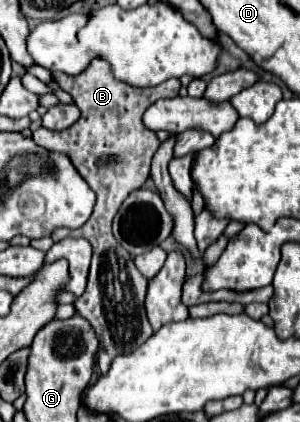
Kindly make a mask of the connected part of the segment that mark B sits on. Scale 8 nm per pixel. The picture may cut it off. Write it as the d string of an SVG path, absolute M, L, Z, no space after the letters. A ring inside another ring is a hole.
M95 59L81 75L53 75L59 87L71 93L71 97L75 99L75 105L81 109L81 119L65 131L49 131L39 127L33 133L33 141L43 149L65 153L71 159L73 167L79 171L79 175L97 193L95 211L81 229L55 229L51 237L53 241L61 241L65 237L83 237L93 247L87 289L81 297L77 297L75 309L93 325L97 339L101 339L97 359L101 373L107 373L113 357L121 353L131 353L133 349L137 349L137 345L153 335L145 313L147 281L135 269L131 255L115 241L111 233L111 221L127 195L147 181L153 153L161 145L157 135L143 125L143 113L159 97L177 97L181 81L169 79L153 89L137 89L125 85L123 81L117 81L113 77L113 71L109 69L109 63L103 59Z

